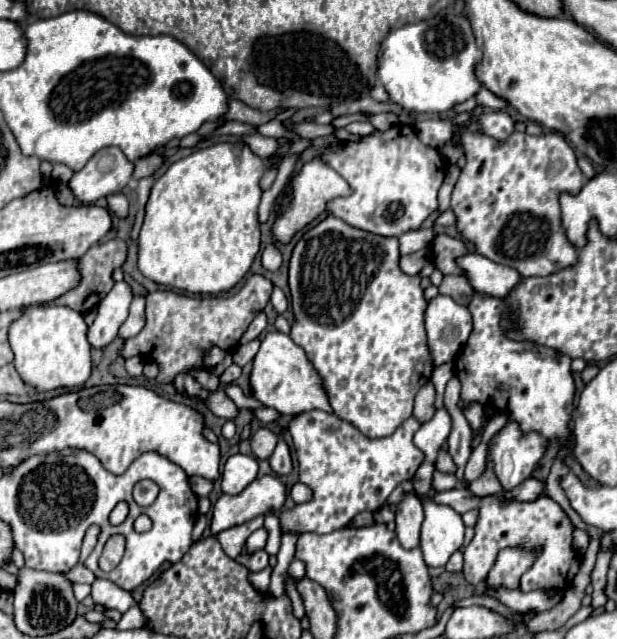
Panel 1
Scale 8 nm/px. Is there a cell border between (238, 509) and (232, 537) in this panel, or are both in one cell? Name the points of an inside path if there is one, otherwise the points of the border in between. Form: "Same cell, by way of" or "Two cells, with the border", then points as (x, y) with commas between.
Two cells, with the border (214, 535), (227, 528), (248, 522), (258, 515), (264, 515)

